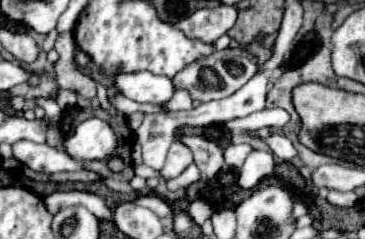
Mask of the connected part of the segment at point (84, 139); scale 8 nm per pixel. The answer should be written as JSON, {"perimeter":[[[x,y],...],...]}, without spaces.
{"perimeter":[[[91,117],[77,125],[75,133],[65,139],[65,147],[69,155],[81,161],[107,159],[117,147],[117,137],[107,121]]]}

